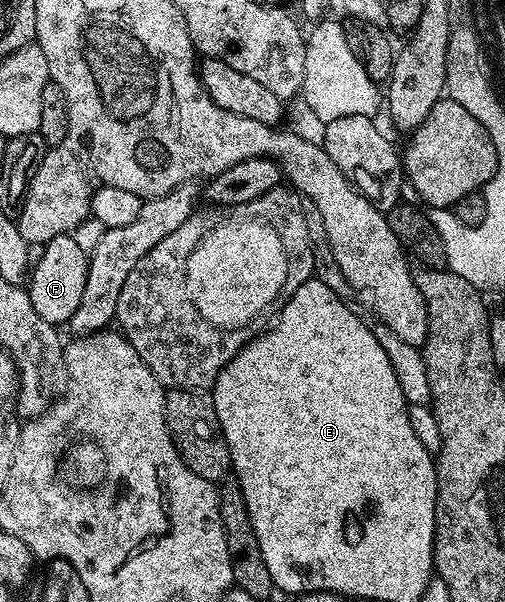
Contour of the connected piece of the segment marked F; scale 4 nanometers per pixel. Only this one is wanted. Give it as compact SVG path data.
M71 233L53 237L53 241L41 247L29 271L29 294L33 301L33 309L37 309L38 315L45 321L56 325L70 324L73 313L77 313L77 305L81 305L88 258L89 255L81 251Z

